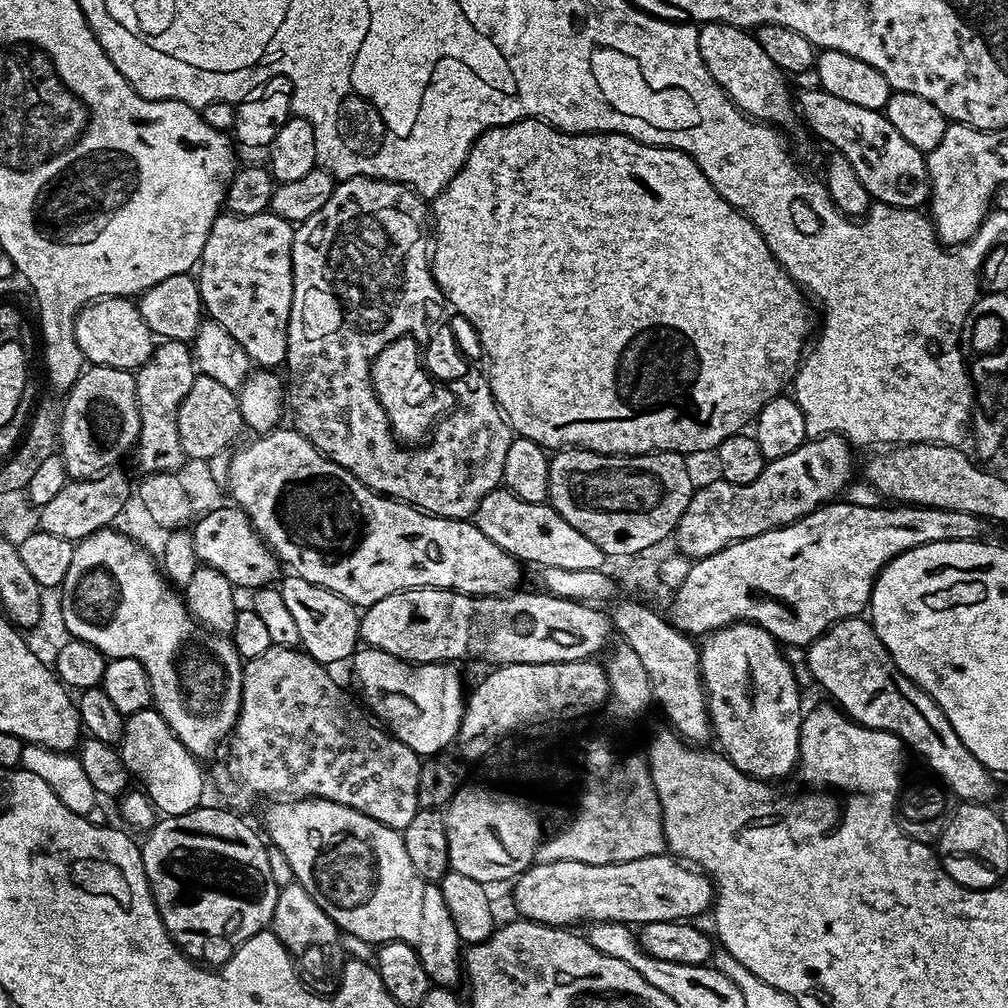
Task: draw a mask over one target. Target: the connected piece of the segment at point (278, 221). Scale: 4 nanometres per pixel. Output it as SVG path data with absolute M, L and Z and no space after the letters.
M270 210L253 216L221 214L212 224L206 246L200 255L198 283L204 311L218 321L237 340L253 365L276 370L288 359L288 319L292 305L292 233L293 225Z

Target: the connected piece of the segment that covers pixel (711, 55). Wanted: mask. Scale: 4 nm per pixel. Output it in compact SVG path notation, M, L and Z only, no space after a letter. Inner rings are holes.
M708 22L700 28L698 50L706 70L718 82L718 86L736 104L745 116L765 124L797 123L798 108L794 103L794 92L788 89L789 77L766 55L766 50L758 46L751 31L735 28L729 24Z

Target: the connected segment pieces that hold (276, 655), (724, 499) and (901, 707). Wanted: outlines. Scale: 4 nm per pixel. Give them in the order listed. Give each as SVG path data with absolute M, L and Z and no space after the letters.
M273 644L270 650L258 654L258 658L250 658L243 661L244 673L242 674L242 706L236 719L236 724L232 727L232 734L226 741L226 752L228 748L228 757L225 758L224 764L217 766L213 772L210 772L210 780L216 783L216 788L229 800L227 803L233 809L244 810L248 800L244 797L244 788L248 792L253 792L256 796L272 796L268 798L311 798L314 800L329 800L338 802L342 806L350 806L378 822L397 830L403 830L410 826L414 814L419 812L421 807L418 802L418 774L422 763L421 757L417 756L410 746L406 746L391 732L385 730L379 723L368 721L369 713L365 711L359 703L352 701L352 696L344 692L344 688L331 676L329 669L320 664L313 656L301 650L299 647L283 648L281 644Z
M818 436L804 441L794 454L786 454L786 458L778 458L765 463L762 474L749 484L731 484L725 480L714 482L705 488L697 488L692 493L690 502L682 514L674 533L674 540L680 543L679 555L687 556L693 561L706 558L726 546L736 544L739 540L754 538L758 534L766 534L775 528L781 528L801 520L815 508L835 501L836 496L847 489L852 476L853 445L842 436Z
M863 615L851 616L830 626L814 643L807 645L806 652L809 674L833 696L831 699L839 705L845 716L862 728L882 730L887 735L897 736L905 749L912 751L913 748L932 767L929 769L948 785L949 792L957 801L969 804L992 802L996 796L997 777L984 768L982 762L978 762L978 758L966 750L966 746L962 746L962 738L954 734L954 726L950 726L940 707L911 678L902 674L902 670L898 670L871 623Z

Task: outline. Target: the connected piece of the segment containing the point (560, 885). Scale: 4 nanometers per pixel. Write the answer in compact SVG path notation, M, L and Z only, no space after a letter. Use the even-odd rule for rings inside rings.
M665 854L663 856L651 856L650 858L638 858L637 860L617 860L611 864L607 864L606 866L590 866L586 862L546 862L545 864L533 863L532 867L526 869L526 871L521 872L519 876L516 877L514 881L514 887L516 889L512 892L512 900L516 903L516 908L521 917L525 920L533 920L534 922L538 922L539 924L549 924L550 926L554 926L555 928L568 928L569 926L576 926L572 924L584 924L587 925L589 922L592 924L627 924L629 926L639 926L642 924L649 924L650 922L666 922L667 920L682 920L687 921L689 918L696 918L692 916L700 916L709 911L713 907L714 904L714 889L712 887L712 881L708 879L707 875L703 871L697 870L695 867L689 866L687 863L681 862L677 857L671 854Z

